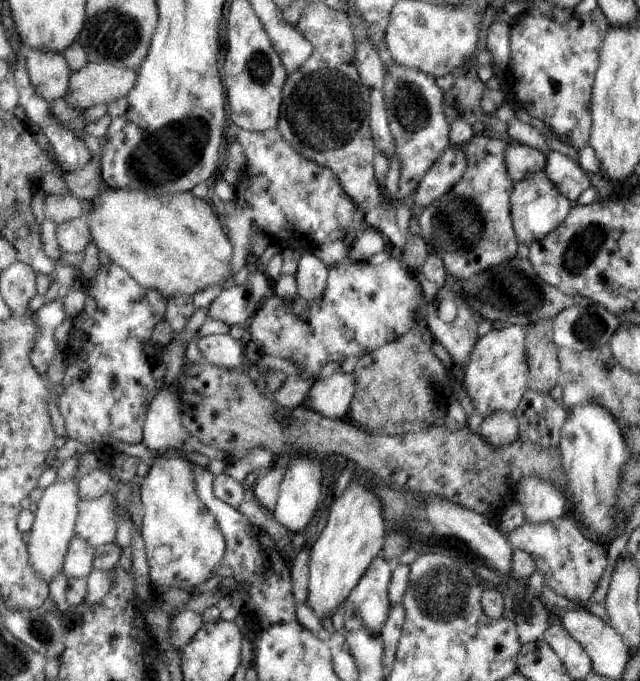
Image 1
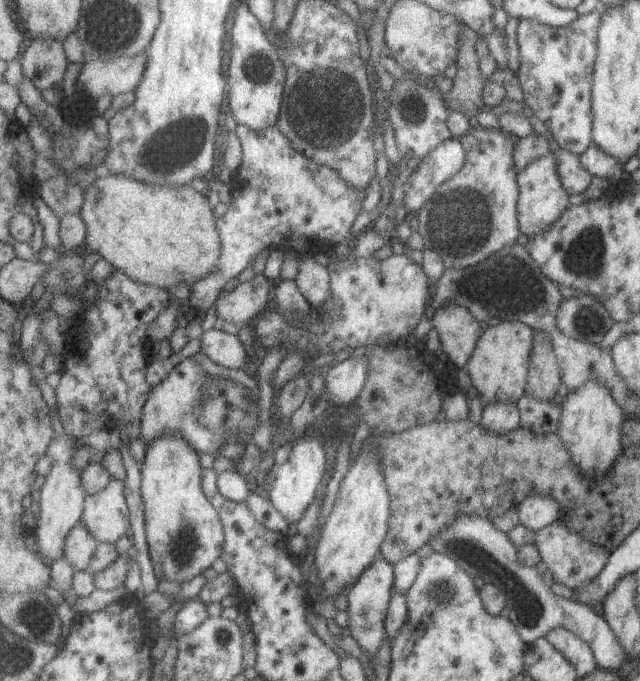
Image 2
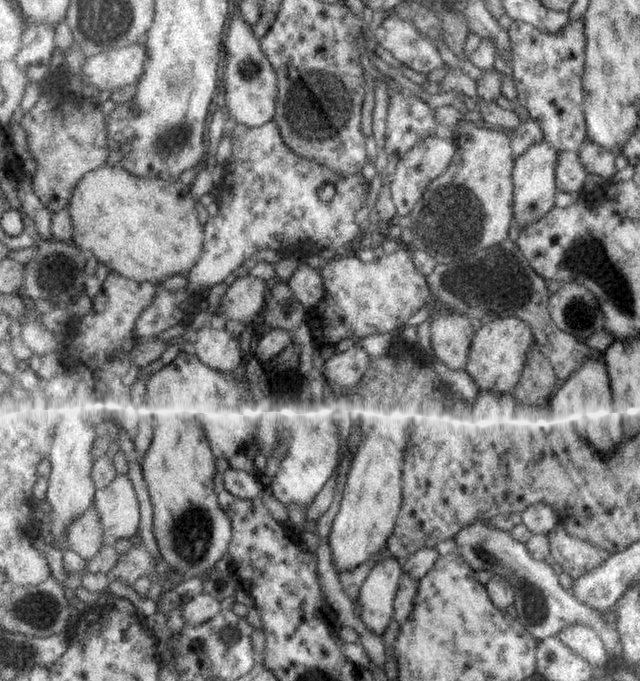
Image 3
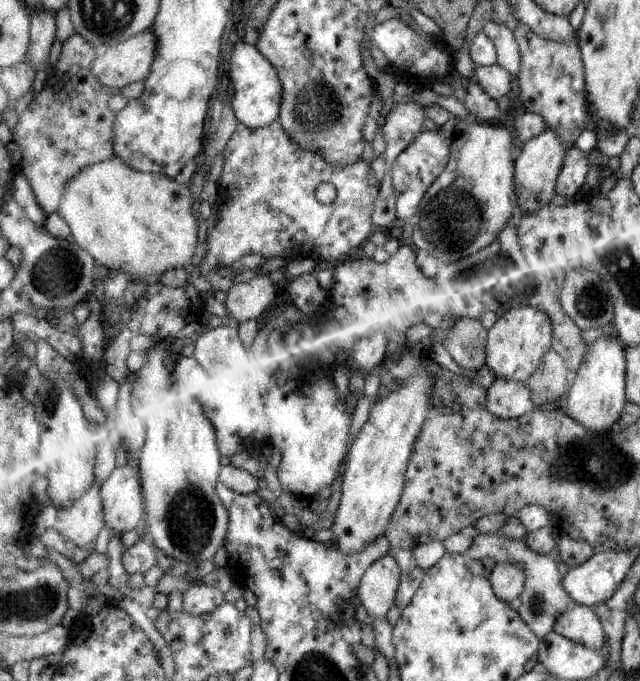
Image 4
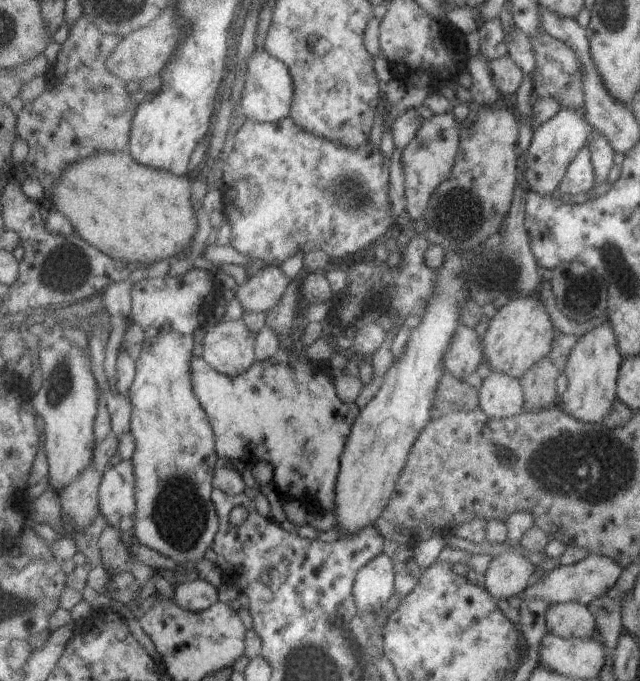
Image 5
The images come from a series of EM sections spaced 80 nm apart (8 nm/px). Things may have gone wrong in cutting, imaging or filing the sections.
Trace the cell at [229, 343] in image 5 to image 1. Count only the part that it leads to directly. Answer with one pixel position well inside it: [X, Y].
[221, 351]

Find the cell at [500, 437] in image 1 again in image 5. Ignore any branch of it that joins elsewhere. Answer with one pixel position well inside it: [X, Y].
[502, 396]

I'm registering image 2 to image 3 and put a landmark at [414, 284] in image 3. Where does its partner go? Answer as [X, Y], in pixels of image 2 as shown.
[421, 284]

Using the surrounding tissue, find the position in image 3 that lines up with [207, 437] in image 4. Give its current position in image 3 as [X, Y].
[207, 439]

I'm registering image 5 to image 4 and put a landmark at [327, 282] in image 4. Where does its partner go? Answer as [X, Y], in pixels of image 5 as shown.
[334, 279]

